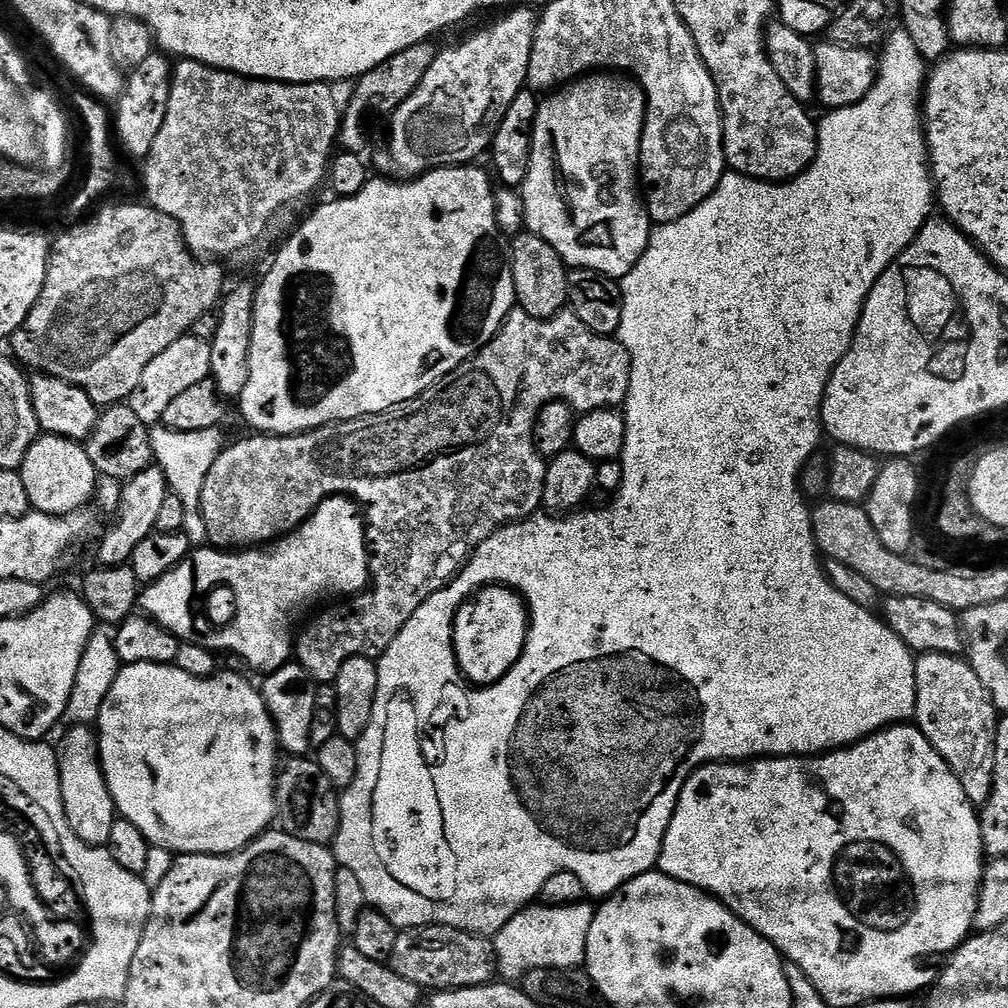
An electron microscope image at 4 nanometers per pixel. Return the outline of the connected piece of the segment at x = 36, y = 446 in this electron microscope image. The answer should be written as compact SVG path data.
M41 435L26 450L26 458L20 463L22 486L26 486L29 505L47 516L68 516L89 507L96 492L98 473L90 462L83 443L61 436Z

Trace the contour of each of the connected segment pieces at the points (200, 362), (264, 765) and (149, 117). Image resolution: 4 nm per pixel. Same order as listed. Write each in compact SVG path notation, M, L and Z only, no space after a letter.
M189 334L174 342L174 346L162 350L162 354L158 354L158 358L154 358L154 362L146 366L138 386L134 389L134 394L126 402L128 407L134 410L134 414L138 414L138 419L142 423L149 426L159 425L174 398L178 398L185 390L190 390L190 386L198 386L198 382L211 377L211 349L209 341L199 340L197 336Z
M126 664L114 678L106 702L102 702L98 721L98 739L100 741L100 765L106 778L106 786L116 803L116 811L123 819L134 822L138 830L148 839L148 843L164 848L173 854L199 854L202 856L229 856L231 852L240 852L251 840L259 838L269 831L276 820L276 778L278 775L278 737L276 723L268 712L264 693L256 688L244 676L236 672L224 672L210 678L194 678L186 670L171 664Z
M153 50L150 58L138 62L127 73L126 94L121 95L114 104L114 136L119 147L123 151L125 148L132 156L146 158L150 150L154 150L154 138L158 138L158 130L162 130L166 122L173 71L173 61L163 51Z

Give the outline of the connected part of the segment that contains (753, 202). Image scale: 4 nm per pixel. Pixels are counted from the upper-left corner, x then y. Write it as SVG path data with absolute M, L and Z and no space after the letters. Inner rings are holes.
M897 30L897 31L895 31L895 32L893 32L893 33L892 33L892 35L891 35L891 36L889 36L889 37L888 37L888 39L887 39L887 40L885 40L885 41L884 41L884 43L883 43L883 45L882 45L882 51L881 51L881 52L880 52L880 53L879 53L879 56L878 56L878 75L877 75L877 78L876 78L876 81L875 81L875 82L874 82L874 86L873 86L873 87L872 87L872 89L871 89L871 90L870 90L870 94L866 94L866 98L862 98L862 102L858 102L858 103L857 103L857 104L855 104L855 105L854 105L854 106L846 106L846 107L845 107L845 108L834 108L834 109L831 109L831 111L829 111L829 112L828 112L828 113L827 113L827 115L828 115L828 117L826 117L826 118L825 118L825 120L824 120L824 121L822 121L822 122L821 122L821 121L819 121L819 124L818 124L818 131L817 131L817 134L816 134L816 157L815 157L815 158L814 158L814 162L813 162L813 163L812 163L812 164L811 164L811 165L810 165L810 167L809 167L809 168L808 168L808 169L807 169L807 170L805 170L805 171L804 171L804 173L802 173L802 175L801 175L801 176L796 176L796 177L795 177L795 178L793 178L793 179L792 179L792 180L786 180L786 181L783 181L783 182L769 182L769 181L766 181L766 180L755 180L755 179L754 179L754 178L750 178L750 177L749 177L749 176L743 176L743 175L742 175L742 174L738 174L738 173L737 173L737 172L733 172L733 171L731 171L731 170L728 170L728 171L725 171L725 174L724 174L724 177L723 177L723 178L721 178L721 179L720 179L720 181L719 181L719 182L718 182L718 186L717 186L717 187L716 187L716 188L715 188L715 189L714 189L714 190L713 190L713 191L712 191L712 195L711 195L711 196L707 196L707 197L706 197L706 199L704 199L704 200L703 200L703 201L702 201L702 202L701 202L701 203L700 203L700 204L699 204L699 206L697 206L697 208L695 208L695 209L694 209L694 210L693 210L693 211L692 211L692 212L691 212L691 213L690 213L690 214L686 214L686 218L678 218L678 219L677 219L677 220L675 220L675 221L674 221L674 223L673 223L673 224L662 224L662 225L659 225L659 226L656 226L656 227L653 227L653 230L652 230L652 237L651 237L651 238L650 238L650 239L649 239L649 240L648 240L648 249L647 249L647 250L646 250L646 251L645 251L645 252L644 252L644 257L643 257L643 258L642 258L642 259L640 259L640 260L639 260L639 261L638 261L638 263L637 263L637 264L635 264L635 266L634 266L634 267L632 267L632 270L631 270L631 272L627 272L627 273L626 273L626 275L624 275L624 276L623 276L623 277L622 277L622 283L621 283L621 284L620 284L620 292L621 292L621 293L622 293L622 295L624 295L624 305L623 305L623 306L622 306L622 322L621 322L621 323L620 323L620 330L619 330L619 333L618 333L618 339L619 339L619 341L620 341L620 343L621 343L621 344L623 344L623 346L624 346L624 348L625 348L625 350L627 350L627 351L628 351L628 353L629 353L629 354L630 354L630 358L631 358L631 359L632 359L632 373L631 373L631 374L630 374L630 390L629 390L629 391L628 391L628 399L627 399L627 400L625 400L625 401L624 401L624 403L623 403L623 405L622 405L622 415L623 415L623 417L624 417L624 419L625 419L625 421L626 421L626 423L627 423L627 425L628 425L628 443L627 443L627 444L625 444L625 445L624 445L624 454L623 454L623 457L622 457L622 463L623 463L623 466L624 466L624 477L623 477L623 478L622 478L622 486L621 486L621 487L620 487L620 489L619 489L619 490L618 490L618 491L616 491L616 493L615 493L615 494L614 494L614 499L613 499L613 501L612 501L612 507L610 507L610 508L593 508L593 507L589 507L589 508L588 508L588 509L587 509L587 510L577 510L577 511L574 511L574 512L569 512L569 513L567 513L567 514L537 514L537 515L534 515L534 516L530 516L530 517L528 517L528 519L527 519L527 520L519 520L519 521L518 521L518 522L517 522L517 524L508 524L508 525L507 525L507 526L505 526L505 527L504 527L504 528L500 528L500 529L498 529L498 531L496 531L496 532L495 532L495 533L494 533L494 534L490 534L490 538L486 538L486 542L482 542L482 543L481 543L481 544L480 544L480 545L479 545L479 546L477 546L477 547L476 547L476 550L475 550L475 552L473 552L473 553L472 553L472 555L471 555L471 557L470 557L470 559L469 559L469 561L468 561L468 563L467 563L467 564L465 564L465 565L464 565L464 567L463 567L463 568L461 568L461 569L460 569L460 571L459 571L459 572L457 572L457 573L456 573L456 575L455 575L455 576L453 576L453 577L452 577L452 579L451 579L451 580L449 580L449 581L448 581L448 583L447 583L447 584L445 584L445 586L444 586L444 588L443 588L443 589L442 589L442 590L438 590L438 591L437 591L437 592L435 592L435 594L433 594L433 595L432 595L432 596L431 596L431 597L430 597L430 598L426 598L426 602L422 602L422 606L418 606L418 610L414 610L414 618L410 618L410 622L406 622L406 626L402 626L402 630L401 630L401 631L400 631L400 633L399 633L399 634L398 634L398 638L394 638L394 642L390 642L390 646L389 646L389 647L388 647L388 648L387 648L387 650L385 650L385 652L381 652L381 653L380 653L380 655L379 655L379 657L378 657L378 663L377 663L377 666L376 666L376 669L377 669L377 670L378 670L378 694L377 694L377 695L376 695L376 701L375 701L375 702L374 702L374 714L373 714L373 715L372 715L372 717L371 717L371 718L370 718L370 726L366 726L366 734L362 734L362 738L361 738L361 739L360 739L360 741L358 741L358 743L357 743L357 744L356 744L356 753L357 753L357 754L358 754L358 774L357 774L357 775L356 775L356 777L355 777L355 778L354 778L354 782L353 782L353 783L352 783L352 785L351 785L351 786L349 786L349 788L346 788L346 789L343 789L343 792L342 792L342 795L341 795L341 798L340 798L340 829L339 829L339 830L338 830L338 834L337 834L337 835L336 835L336 838L335 838L335 841L334 841L334 855L335 855L335 857L336 857L336 863L337 863L337 865L339 865L339 867L342 867L342 868L345 868L345 869L346 869L346 870L351 870L351 871L352 871L352 873L354 873L354 874L355 874L355 876L357 876L357 878L358 878L358 883L359 883L359 884L360 884L360 885L361 885L361 886L362 886L362 894L366 894L366 898L367 898L367 899L368 899L368 904L369 904L369 905L371 905L371 907L373 907L373 908L378 908L378 909L380 909L380 911L381 911L381 912L384 912L384 913L385 913L385 914L386 914L386 918L390 918L390 922L394 922L394 926L395 926L395 927L396 927L396 928L397 928L397 929L398 929L398 930L403 930L403 929L406 929L406 928L421 928L421 927L422 927L422 926L426 926L426 925L427 925L427 924L445 924L445 925L446 925L446 926L454 926L454 927L455 927L455 928L457 928L457 929L458 929L458 930L466 930L466 931L467 931L467 932L475 932L475 933L476 933L476 935L478 935L478 936L486 936L486 937L491 937L491 936L492 936L492 935L493 935L493 934L495 934L495 933L497 933L497 932L499 932L499 931L500 931L500 930L502 930L502 928L503 928L503 927L504 927L504 926L506 926L506 924L507 924L507 923L508 923L508 922L510 922L510 920L511 920L511 919L512 919L512 918L514 918L514 916L515 916L515 915L518 915L518 914L519 914L519 912L520 912L520 911L522 911L522 910L523 910L523 909L524 909L524 908L526 908L526 907L528 907L528 906L529 906L529 905L531 905L531 904L532 904L532 903L533 903L533 901L535 901L535 900L536 900L536 899L537 899L537 897L539 897L539 895L540 895L540 891L541 891L541 890L542 890L542 886L546 886L546 882L547 882L547 881L548 881L548 880L549 880L549 878L551 878L551 876L553 876L553 874L558 874L558 873L559 873L559 872L573 872L573 873L574 873L574 874L578 874L578 878L582 878L582 886L583 886L583 887L584 887L584 890L585 890L585 893L587 893L587 895L588 895L588 896L589 896L589 897L592 897L592 896L600 896L600 897L599 897L599 898L607 898L607 897L609 897L609 896L613 896L613 894L615 894L615 893L616 893L616 892L617 892L617 891L618 891L618 890L619 890L619 888L621 888L621 886L622 886L622 885L623 885L623 884L625 884L625 883L626 883L626 882L630 882L630 881L631 881L631 880L633 880L633 879L634 879L634 878L638 878L638 877L639 877L639 876L640 876L640 875L641 875L641 874L642 874L642 873L644 873L644 872L650 872L650 871L653 871L653 869L655 869L655 868L656 868L656 867L657 867L657 864L658 864L658 861L659 861L659 859L660 859L660 851L661 851L661 850L662 850L662 842L663 842L663 841L664 841L664 839L665 839L665 838L666 838L666 830L667 830L667 829L668 829L668 827L669 827L669 826L670 826L670 822L671 822L671 821L672 821L672 819L673 819L673 818L674 818L674 810L675 810L675 809L676 809L676 807L677 807L677 806L678 806L678 798L679 798L679 797L680 797L680 795L681 795L681 794L682 794L682 786L686 786L686 782L687 782L687 781L688 781L688 780L689 780L689 779L690 779L690 777L691 777L691 776L692 776L692 773L693 773L693 772L696 772L696 771L698 771L698 769L700 769L700 768L703 768L703 767L704 767L704 765L706 765L706 764L719 764L719 763L721 763L721 762L751 762L751 761L753 761L753 760L755 760L755 759L757 759L757 758L779 758L779 757L781 757L781 756L818 756L818 755L821 755L821 754L823 754L823 753L825 753L825 752L835 752L835 751L836 751L836 749L838 749L838 748L848 748L848 747L849 747L849 746L850 746L850 745L851 745L851 744L856 744L856 743L858 743L858 742L859 742L859 741L860 741L860 740L864 740L864 739L866 739L866 738L867 738L867 737L868 737L868 736L873 736L873 735L874 735L874 733L876 733L876 732L880 732L880 731L882 731L882 730L883 730L883 728L891 728L891 727L892 727L892 725L893 725L893 724L903 724L903 723L905 723L905 722L908 722L908 721L911 721L911 720L912 720L912 719L913 719L913 717L915 717L915 715L916 715L916 661L915 661L915 659L914 659L914 653L912 653L912 652L911 652L911 650L909 650L909 648L908 648L908 647L907 647L907 646L906 646L906 645L904 645L904 643L903 643L903 642L901 642L901 641L900 641L900 640L899 640L899 638L897 638L897 637L896 637L896 636L895 636L895 635L894 635L894 634L893 634L893 632L892 632L892 631L891 631L891 630L890 630L890 629L888 629L888 625L887 625L887 624L885 624L885 623L884 623L884 621L883 621L883 619L881 619L881 617L880 617L880 616L879 616L879 615L876 615L876 614L873 614L873 613L870 613L870 612L867 612L867 611L866 611L866 610L862 610L862 606L854 606L854 602L850 602L850 598L846 598L846 594L842 594L842 593L841 593L841 592L839 592L839 591L838 591L838 590L834 590L834 586L833 586L833 585L832 585L832 583L831 583L831 582L830 582L830 581L828 581L828 574L827 574L827 572L825 572L825 570L824 570L824 565L823 565L823 563L822 563L822 556L821 556L821 553L820 553L820 552L819 552L819 551L818 551L818 549L817 549L817 546L816 546L816 539L815 539L815 538L814 538L814 530L813 530L813 529L812 529L812 508L811 508L811 507L810 507L810 504L809 504L809 501L807 501L807 500L805 500L805 498L804 498L804 496L803 496L803 495L802 495L802 493L800 493L800 472L801 472L801 470L802 470L802 469L803 469L803 468L804 468L804 463L805 463L805 462L806 462L806 461L807 461L807 460L808 460L808 459L809 459L809 458L810 458L810 457L811 457L811 456L813 456L813 454L815 454L815 452L817 452L817 451L818 451L818 449L819 449L819 448L820 448L820 447L821 447L821 445L820 445L820 436L821 436L821 437L822 437L822 421L821 421L821 419L820 419L820 407L821 407L821 406L822 406L822 402L823 402L823 401L824 401L824 395L825 395L825 394L826 394L826 386L827 386L827 385L828 385L828 383L829 383L829 382L830 382L830 378L831 378L831 377L832 377L832 375L833 375L833 374L834 374L834 370L835 370L835 369L836 369L836 367L837 367L837 366L838 366L838 362L842 362L842 358L843 358L843 357L844 357L844 356L845 356L845 354L846 354L846 353L848 353L848 351L849 351L849 350L850 350L850 346L851 346L851 345L852 345L852 339L853 339L853 338L854 338L854 334L855 334L855 333L856 333L856 327L857 327L857 326L858 326L858 322L859 322L859 321L860 321L860 315L861 315L861 314L862 314L862 310L863 310L863 309L864 309L864 303L865 303L865 302L866 302L866 298L867 298L867 297L868 297L868 295L869 295L869 294L870 294L870 290L874 290L874 286L875 286L875 285L876 285L876 283L877 283L877 282L878 282L878 278L879 278L879 277L880 277L880 276L881 276L881 274L882 274L882 273L884 273L884 272L885 272L885 270L887 270L887 268L888 268L888 267L890 267L890 266L891 266L891 265L892 265L892 264L893 264L893 263L894 263L894 262L895 262L895 261L896 261L896 259L897 259L897 258L898 258L898 257L899 257L899 256L901 256L901 255L902 255L902 253L903 253L903 252L904 252L904 251L906 251L906 249L908 249L908 247L910 247L910 246L911 246L911 245L912 245L912 243L913 243L913 242L914 242L914 238L915 238L915 237L916 237L916 236L917 236L917 234L918 234L918 233L919 233L919 232L920 232L920 231L921 231L921 230L922 230L922 226L923 226L923 225L924 225L924 224L925 224L925 223L926 223L926 221L927 221L927 220L928 220L928 219L929 219L929 218L930 218L930 217L931 217L931 216L932 216L932 215L933 215L933 212L934 212L934 185L933 185L933 183L932 183L932 178L931 178L931 175L930 175L930 165L929 165L929 162L928 162L928 141L927 141L927 140L925 140L925 138L924 138L924 122L923 122L923 119L922 119L922 97L923 97L923 95L924 95L924 90L925 90L925 87L926 87L926 62L925 62L925 60L924 60L924 59L923 59L923 58L922 58L922 54L918 54L918 50L917 50L917 49L916 49L916 47L915 47L915 46L914 46L914 42L910 42L910 34L909 34L909 33L908 33L908 32L905 32L905 31L903 31L903 30ZM492 585L503 585L503 586L504 586L504 587L506 587L506 588L510 588L510 589L512 589L512 590L513 590L513 591L515 591L515 592L516 592L516 593L519 593L519 594L520 594L520 596L522 596L522 597L523 597L523 599L524 599L524 602L525 602L525 604L527 604L527 606L528 606L528 618L529 618L529 621L528 621L528 639L527 639L527 640L526 640L526 642L525 642L525 646L524 646L524 652L523 652L523 653L522 653L522 654L521 654L521 656L520 656L520 657L519 657L519 658L518 658L518 660L517 660L517 662L516 662L516 664L515 664L515 665L514 665L514 666L513 666L513 668L512 668L512 669L511 669L511 670L510 670L510 671L509 671L509 672L508 672L508 673L507 673L507 674L506 674L506 675L505 675L505 676L504 676L504 677L502 677L502 679L500 679L500 680L499 680L499 681L497 681L497 683L496 683L496 684L489 684L489 685L487 685L487 686L480 686L480 687L477 687L477 688L475 688L475 687L472 687L472 686L470 686L470 684L469 684L469 681L468 681L468 680L467 680L467 679L465 679L465 677L464 677L464 674L463 674L463 673L462 673L462 672L461 672L461 670L460 670L460 666L459 666L459 662L458 662L458 661L457 661L457 660L456 660L456 654L455 654L455 650L454 650L454 648L453 648L453 646L452 646L452 628L453 628L453 626L454 626L454 625L455 625L455 616L456 616L456 615L457 615L457 614L458 614L458 612L459 612L459 610L460 610L460 607L462 607L462 605L463 605L463 604L464 604L464 603L465 603L465 602L466 602L466 601L468 601L468 599L469 599L469 598L470 598L470 597L472 597L472 596L473 596L473 594L475 594L475 593L476 593L476 592L478 592L478 591L480 591L480 589L482 589L482 588L488 588L488 587L490 587L490 586L492 586Z

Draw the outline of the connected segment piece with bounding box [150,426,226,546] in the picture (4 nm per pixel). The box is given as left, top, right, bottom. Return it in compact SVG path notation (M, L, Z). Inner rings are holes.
M163 426L153 427L150 431L150 446L155 467L166 474L166 482L170 492L177 495L185 506L185 524L183 532L194 546L209 543L208 531L204 516L200 513L202 486L206 486L206 474L210 474L210 466L216 464L217 458L226 447L223 431L220 428L206 430L174 430Z

